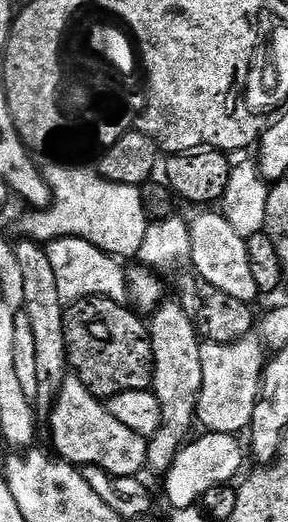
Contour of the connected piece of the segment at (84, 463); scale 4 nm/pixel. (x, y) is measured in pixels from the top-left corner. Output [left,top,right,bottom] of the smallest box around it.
[51,376,148,478]

